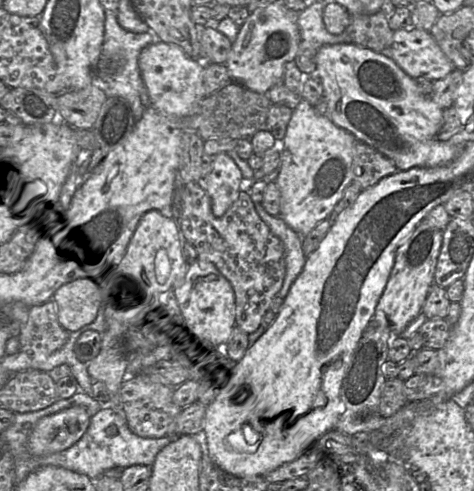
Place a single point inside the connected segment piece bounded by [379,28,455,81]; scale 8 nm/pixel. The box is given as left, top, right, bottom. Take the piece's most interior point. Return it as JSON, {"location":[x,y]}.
{"location":[415,51]}

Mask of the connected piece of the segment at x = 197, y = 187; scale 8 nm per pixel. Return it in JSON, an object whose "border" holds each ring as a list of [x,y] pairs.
{"border":[[[203,183],[179,184],[181,214],[179,226],[184,239],[197,251],[198,259],[213,263],[221,274],[229,280],[235,294],[235,323],[247,334],[255,332],[261,324],[262,317],[270,309],[273,298],[280,291],[285,273],[285,253],[282,242],[263,222],[256,212],[249,195],[248,185],[240,190],[238,198],[221,217],[215,217],[211,211],[211,199]]]}

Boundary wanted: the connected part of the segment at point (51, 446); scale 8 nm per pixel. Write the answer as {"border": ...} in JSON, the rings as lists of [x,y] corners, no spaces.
{"border":[[[72,407],[41,418],[31,432],[28,448],[34,456],[66,450],[85,434],[91,417],[82,407]]]}

